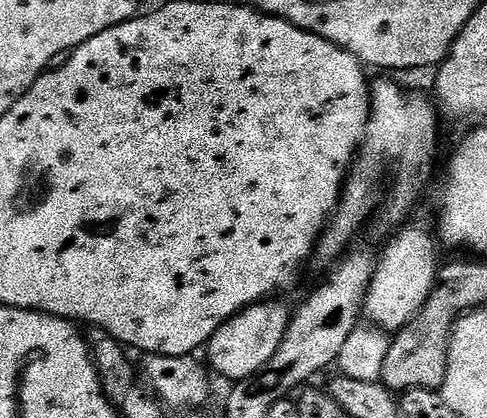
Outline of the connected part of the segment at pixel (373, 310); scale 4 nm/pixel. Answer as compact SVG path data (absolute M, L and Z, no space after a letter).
M420 223L404 227L384 247L384 256L379 256L372 280L368 286L368 296L364 302L363 318L371 326L385 333L401 331L426 305L430 293L436 288L438 262L436 263L438 239Z

